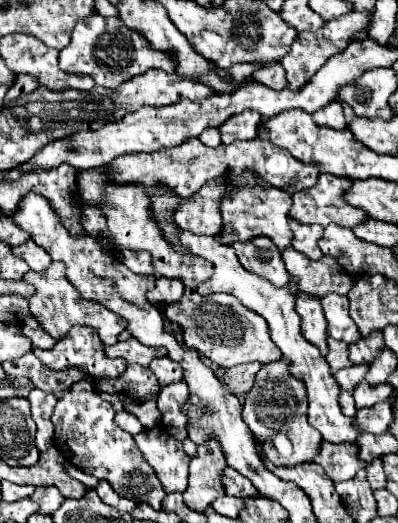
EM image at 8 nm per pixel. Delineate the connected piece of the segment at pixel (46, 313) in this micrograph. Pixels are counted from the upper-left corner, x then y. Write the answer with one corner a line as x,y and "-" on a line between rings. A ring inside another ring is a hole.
52,262
48,266
48,270
44,270
44,272
30,270
30,272
24,274
24,280
36,288
36,294
30,298
30,314
44,326
44,330
54,340
64,338
74,324
80,324
80,326
92,326
92,328
96,328
100,340
104,340
106,346
112,346
112,344
118,342
118,334
122,330
126,330
126,320
124,318
116,316
114,312
110,312
102,304
84,300
76,292
76,288
72,288
72,284
66,278
66,268
64,268
62,262

